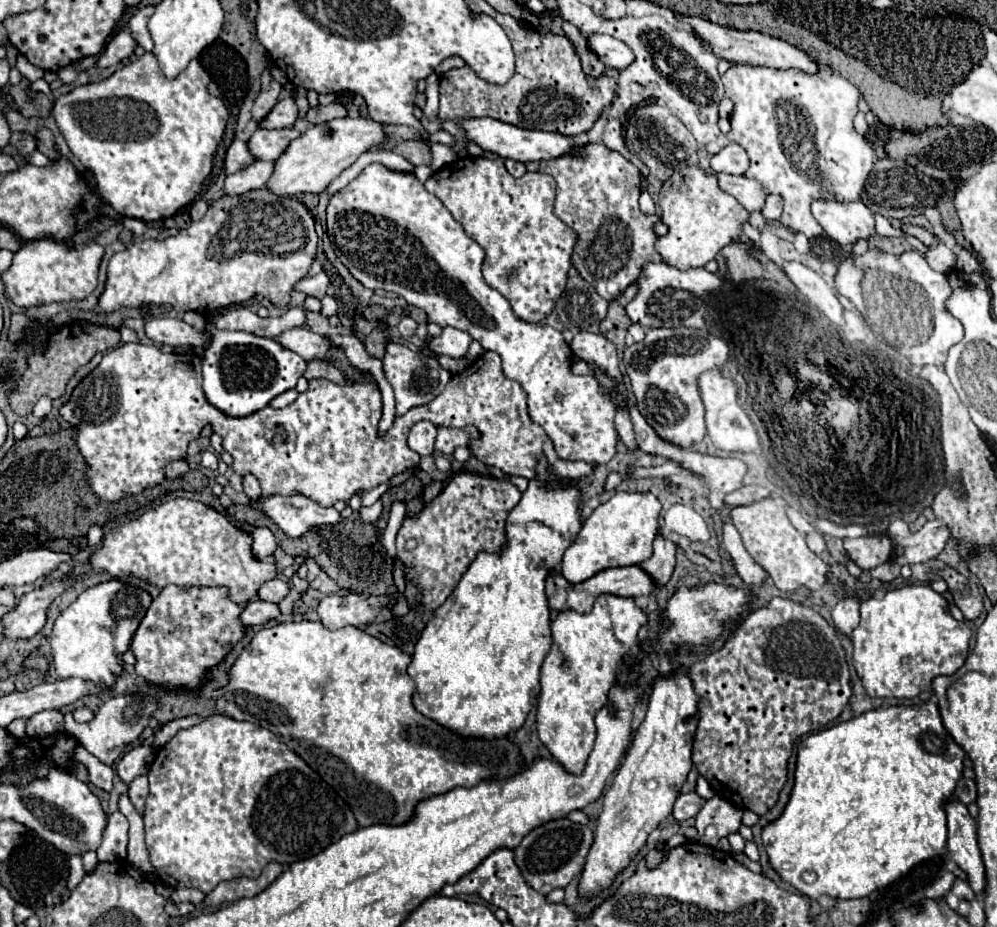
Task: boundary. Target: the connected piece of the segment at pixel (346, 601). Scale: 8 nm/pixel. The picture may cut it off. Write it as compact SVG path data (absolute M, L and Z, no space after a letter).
M331 595L323 597L317 613L321 623L327 629L339 629L345 625L365 627L375 619L375 615L385 607L387 597L371 597L371 595Z

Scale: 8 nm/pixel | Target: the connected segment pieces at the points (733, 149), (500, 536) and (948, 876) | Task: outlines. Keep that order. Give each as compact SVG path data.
M727 145L721 153L713 155L711 169L717 173L731 173L731 175L743 175L749 169L749 157L741 145Z
M457 473L439 497L417 517L407 517L397 533L397 557L405 563L407 579L423 589L423 607L437 609L455 589L479 551L499 551L505 545L505 519L521 493L509 481Z
M945 873L931 889L927 889L925 893L923 893L923 897L931 897L931 899L937 899L937 897L945 897L947 893L949 893L949 889L951 889L951 885L953 885L953 881L955 881L955 875L953 873Z

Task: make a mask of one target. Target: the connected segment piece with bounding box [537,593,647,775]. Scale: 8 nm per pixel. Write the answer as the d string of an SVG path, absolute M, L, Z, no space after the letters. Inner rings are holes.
M599 595L591 613L577 613L573 609L561 611L553 621L553 645L541 667L541 693L537 707L537 731L543 745L551 751L555 761L571 775L579 775L585 769L587 757L595 741L595 715L603 707L613 707L609 691L615 685L627 687L639 679L635 669L629 663L635 663L643 657L639 643L639 629L647 625L647 613L635 605L631 597L617 595Z

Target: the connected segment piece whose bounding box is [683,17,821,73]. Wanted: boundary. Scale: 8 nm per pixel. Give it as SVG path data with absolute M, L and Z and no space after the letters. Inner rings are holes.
M683 17L683 21L691 23L691 27L695 29L695 35L701 37L703 41L709 43L709 47L713 49L713 53L717 53L719 57L727 59L727 61L733 61L733 63L753 63L753 65L767 65L767 67L777 67L777 69L789 69L789 67L797 67L797 69L803 69L807 73L813 73L817 69L821 69L811 57L807 57L801 49L795 49L793 45L781 41L781 39L775 39L775 37L769 37L769 35L761 35L761 33L755 33L755 31L737 31L737 29L729 29L729 27L721 27L721 25L715 25L711 21L705 21L705 19L699 19L699 17Z

